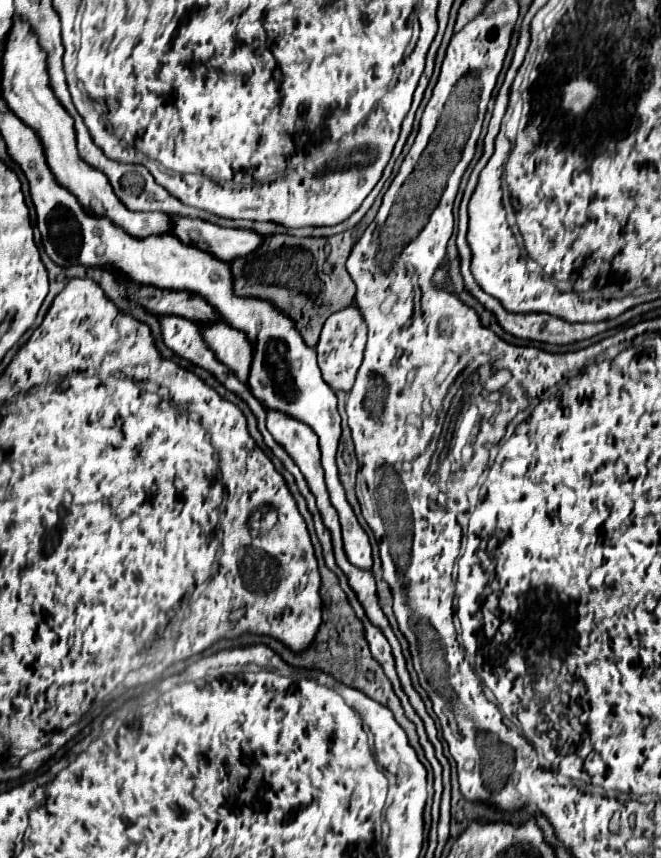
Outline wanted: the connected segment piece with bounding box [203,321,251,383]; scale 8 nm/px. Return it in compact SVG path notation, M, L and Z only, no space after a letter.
M225 321L219 327L211 327L211 331L203 331L203 339L207 339L211 351L221 363L227 363L247 383L247 367L251 367L251 343L245 339L241 331L233 331Z

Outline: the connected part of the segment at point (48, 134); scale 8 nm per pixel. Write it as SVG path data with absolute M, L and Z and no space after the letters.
M15 17L13 25L5 37L3 45L3 69L1 69L1 97L7 101L7 105L27 123L37 131L41 137L41 143L45 147L47 163L55 175L55 179L67 187L79 203L95 217L107 217L115 225L123 227L127 233L135 237L147 237L147 235L163 235L171 231L171 219L169 215L159 215L159 213L135 213L127 211L123 203L115 197L109 181L101 171L95 171L93 167L87 167L87 163L79 157L77 143L75 143L75 127L71 115L63 109L59 99L55 99L55 93L51 91L49 79L47 79L47 67L45 67L45 55L43 49L39 47L31 27Z

